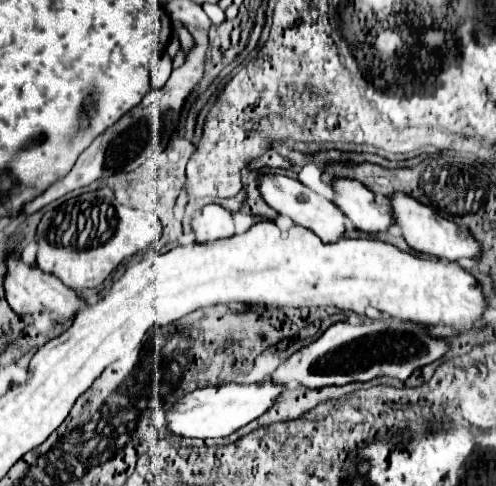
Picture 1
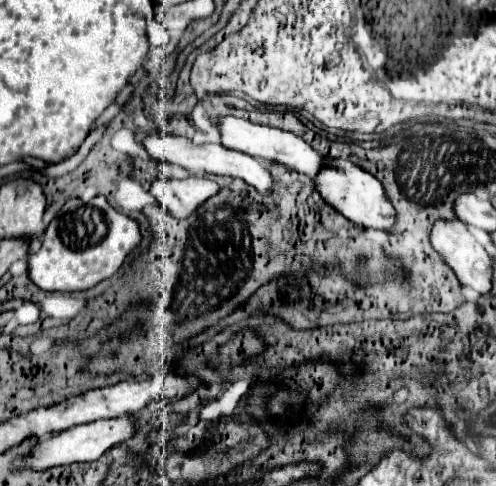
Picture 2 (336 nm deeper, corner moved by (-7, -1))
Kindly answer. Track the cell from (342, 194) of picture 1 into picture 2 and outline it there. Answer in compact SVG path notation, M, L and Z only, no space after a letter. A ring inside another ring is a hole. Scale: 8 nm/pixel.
M218 117L216 127L218 127L218 133L220 133L220 143L224 147L228 147L228 149L242 151L242 153L252 155L256 159L280 161L282 165L292 167L298 173L304 173L308 177L314 177L320 171L320 165L322 165L320 153L316 153L306 141L302 141L294 133L288 133L288 131L282 131L282 129L274 129L274 127L254 125L254 123L246 121L246 119L238 119L238 117Z

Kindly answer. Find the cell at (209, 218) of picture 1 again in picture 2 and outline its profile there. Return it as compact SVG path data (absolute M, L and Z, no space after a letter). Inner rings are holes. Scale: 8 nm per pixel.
M160 177L152 183L150 193L174 217L188 217L196 207L218 193L220 187L208 177L186 177L186 179L168 179Z

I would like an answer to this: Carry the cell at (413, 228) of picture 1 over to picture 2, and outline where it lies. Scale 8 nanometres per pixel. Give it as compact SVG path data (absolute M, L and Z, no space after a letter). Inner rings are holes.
M326 157L324 167L320 167L320 173L314 177L314 183L316 183L320 197L324 197L324 201L328 201L328 205L332 205L344 217L348 217L354 225L374 227L374 229L382 229L382 231L388 231L394 225L396 211L394 211L392 203L386 199L382 183L376 177L372 177L370 173L366 173L364 169L360 169L358 165L354 165L352 161Z

